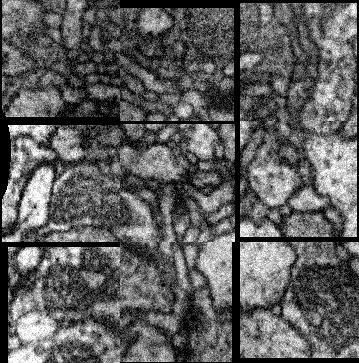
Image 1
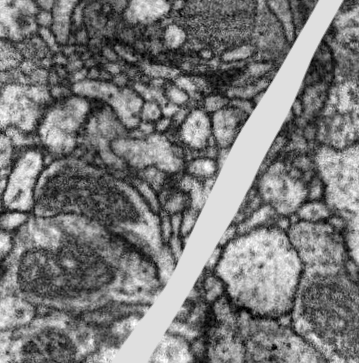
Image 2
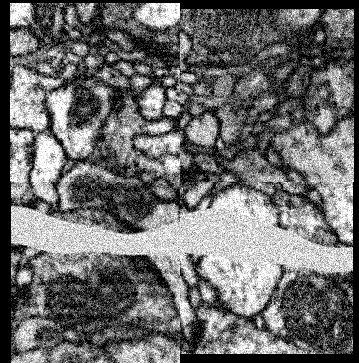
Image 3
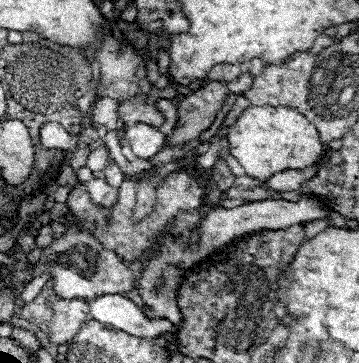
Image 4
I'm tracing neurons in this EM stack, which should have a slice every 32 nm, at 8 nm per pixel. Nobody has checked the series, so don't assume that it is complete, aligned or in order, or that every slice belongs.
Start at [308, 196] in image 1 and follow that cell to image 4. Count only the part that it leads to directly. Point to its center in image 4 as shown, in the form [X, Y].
[241, 85]

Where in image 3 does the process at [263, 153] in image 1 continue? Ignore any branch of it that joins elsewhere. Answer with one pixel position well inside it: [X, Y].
[252, 169]

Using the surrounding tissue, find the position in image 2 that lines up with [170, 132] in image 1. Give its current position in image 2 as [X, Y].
[165, 122]

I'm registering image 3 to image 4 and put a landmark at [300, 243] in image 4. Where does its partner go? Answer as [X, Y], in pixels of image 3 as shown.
[170, 333]

